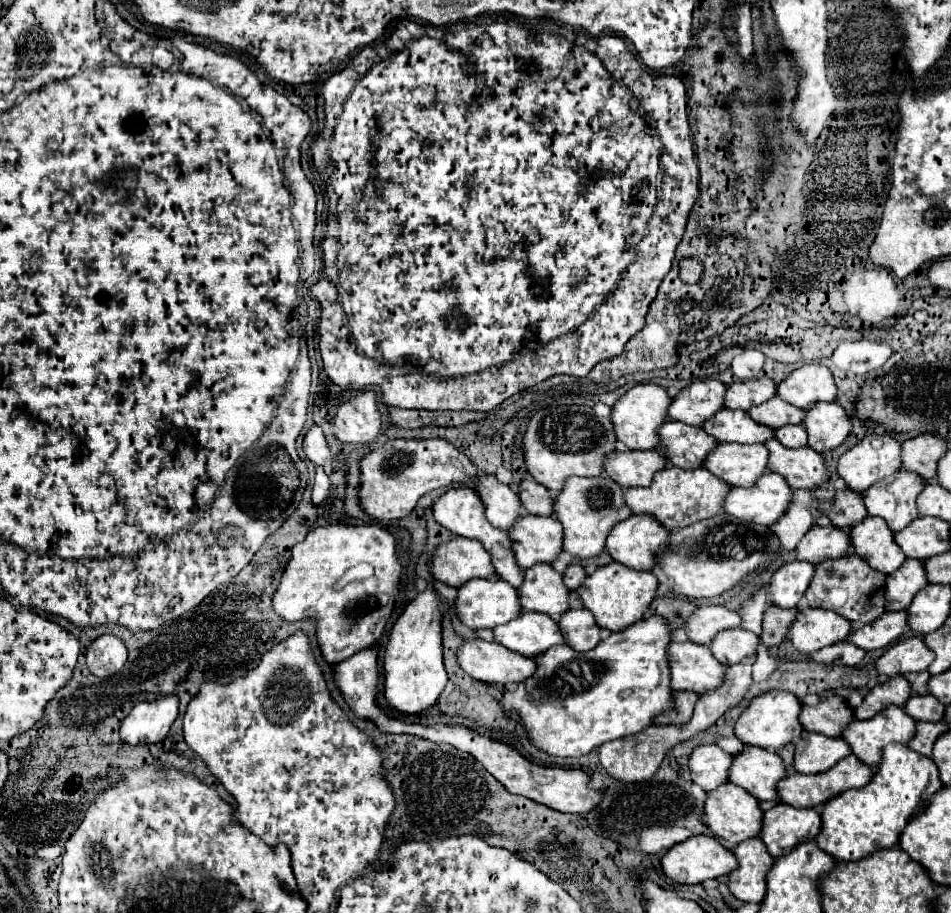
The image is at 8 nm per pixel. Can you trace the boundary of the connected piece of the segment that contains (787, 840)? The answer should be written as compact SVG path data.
M777 804L763 814L761 840L773 858L789 854L807 838L813 840L821 830L821 816L813 808L793 808Z

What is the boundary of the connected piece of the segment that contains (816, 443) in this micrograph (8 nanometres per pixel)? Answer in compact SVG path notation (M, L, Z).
M817 402L805 410L801 424L809 434L807 446L817 452L837 448L851 432L851 420L837 402Z

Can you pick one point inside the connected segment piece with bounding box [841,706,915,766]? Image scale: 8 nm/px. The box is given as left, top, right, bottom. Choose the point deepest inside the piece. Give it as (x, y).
(865, 738)

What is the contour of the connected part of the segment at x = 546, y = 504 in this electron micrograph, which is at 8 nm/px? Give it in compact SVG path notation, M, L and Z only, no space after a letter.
M525 478L519 482L519 498L521 498L521 504L523 508L529 512L529 514L535 514L535 516L551 516L551 508L553 508L553 498L549 494L549 490L541 484L537 484L535 480L531 478Z

